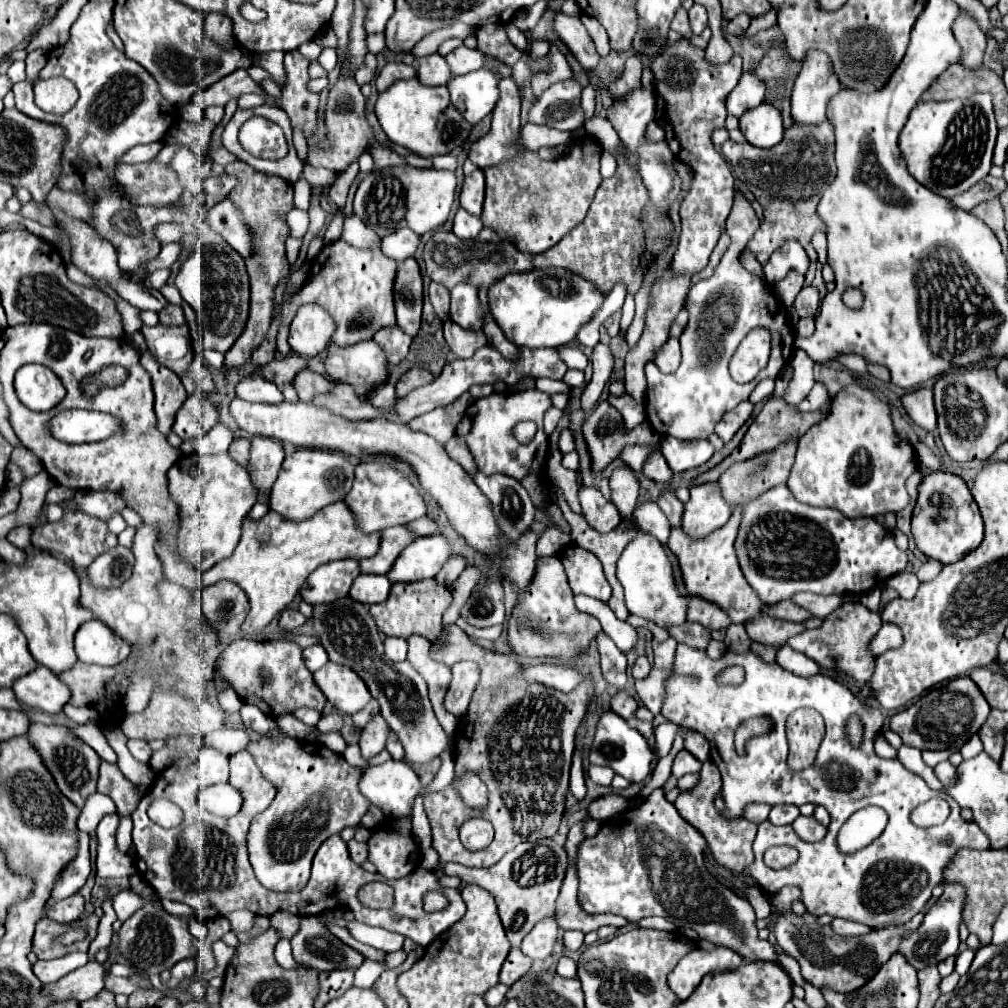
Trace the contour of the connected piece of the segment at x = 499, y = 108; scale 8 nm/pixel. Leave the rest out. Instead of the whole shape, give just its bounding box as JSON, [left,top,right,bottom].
[469,78,519,168]

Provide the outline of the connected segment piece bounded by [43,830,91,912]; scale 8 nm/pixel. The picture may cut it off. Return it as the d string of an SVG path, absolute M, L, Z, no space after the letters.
M77 830L77 854L67 864L67 868L63 868L59 872L57 882L43 906L43 912L47 910L47 906L53 906L55 902L79 892L79 888L85 884L89 872L91 872L91 868L89 868L89 836L85 832Z

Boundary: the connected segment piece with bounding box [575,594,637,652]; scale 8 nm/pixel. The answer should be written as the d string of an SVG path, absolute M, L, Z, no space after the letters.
M575 596L575 606L581 610L581 612L587 612L587 614L593 614L601 626L603 626L603 632L617 644L619 650L627 652L631 650L635 644L637 644L637 632L631 624L627 622L619 622L619 618L611 612L611 608L605 604L605 602L599 602L597 598L589 598L589 596Z

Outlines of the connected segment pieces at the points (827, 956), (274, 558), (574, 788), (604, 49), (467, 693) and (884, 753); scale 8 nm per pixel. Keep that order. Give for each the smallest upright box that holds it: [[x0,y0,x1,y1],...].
[[773,886,923,992],[201,502,379,636],[569,748,585,800],[581,14,611,58],[445,662,479,718],[875,734,897,758]]

